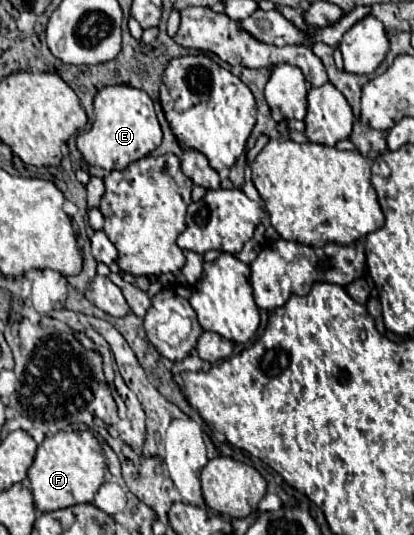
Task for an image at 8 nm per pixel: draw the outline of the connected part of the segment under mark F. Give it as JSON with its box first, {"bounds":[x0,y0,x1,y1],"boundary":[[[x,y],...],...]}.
{"bounds":[28,431,106,513],"boundary":[[[58,431],[38,445],[36,459],[28,471],[36,509],[48,513],[78,503],[92,503],[98,487],[104,483],[106,457],[100,441],[90,431]]]}

